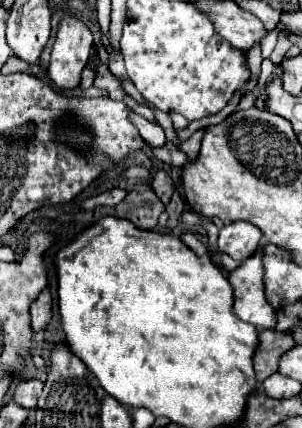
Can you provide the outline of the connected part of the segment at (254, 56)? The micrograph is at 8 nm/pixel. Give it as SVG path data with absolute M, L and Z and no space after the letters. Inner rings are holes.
M255 45L250 51L247 53L247 62L248 67L251 71L251 80L244 88L244 95L251 92L258 82L258 77L261 72L261 63L263 58L261 56L261 46Z

